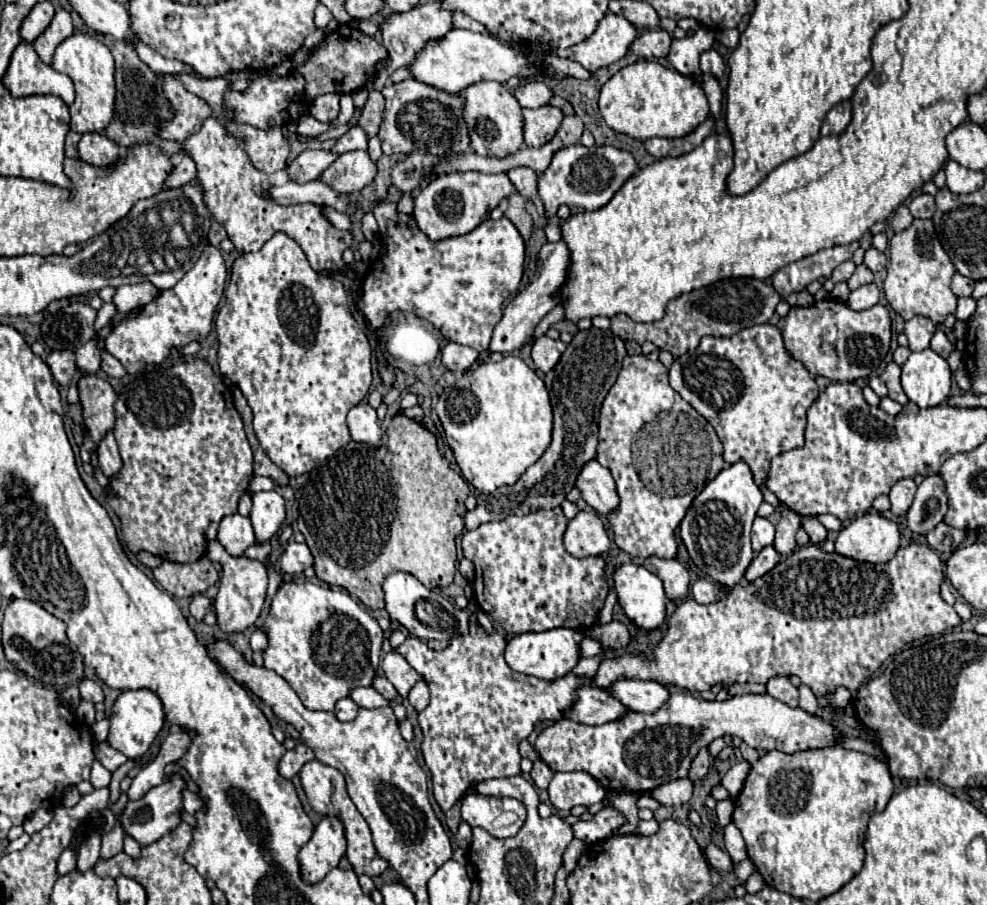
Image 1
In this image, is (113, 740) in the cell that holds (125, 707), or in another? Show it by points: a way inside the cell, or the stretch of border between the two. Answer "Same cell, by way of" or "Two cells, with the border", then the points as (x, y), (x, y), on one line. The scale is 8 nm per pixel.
Same cell, by way of (122, 724)

